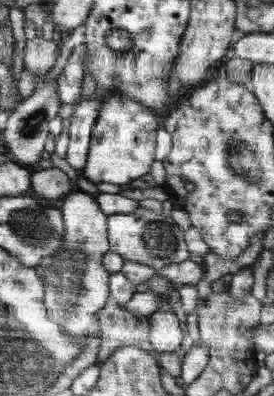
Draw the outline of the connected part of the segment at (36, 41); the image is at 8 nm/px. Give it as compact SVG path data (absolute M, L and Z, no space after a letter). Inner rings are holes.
M39 34L31 40L27 40L22 56L23 68L29 70L33 76L42 77L50 72L56 56L59 54L62 39L55 37L53 40L45 40Z

